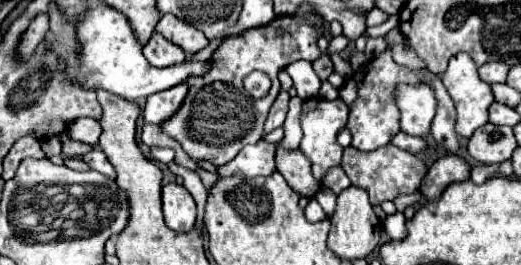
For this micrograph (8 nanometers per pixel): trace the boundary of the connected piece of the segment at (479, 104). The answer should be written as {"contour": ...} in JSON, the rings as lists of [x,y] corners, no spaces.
{"contour":[[[457,53],[449,59],[449,67],[441,79],[455,101],[457,133],[463,137],[473,135],[477,127],[487,123],[487,109],[495,101],[491,87],[479,79],[477,65],[465,53]]]}

